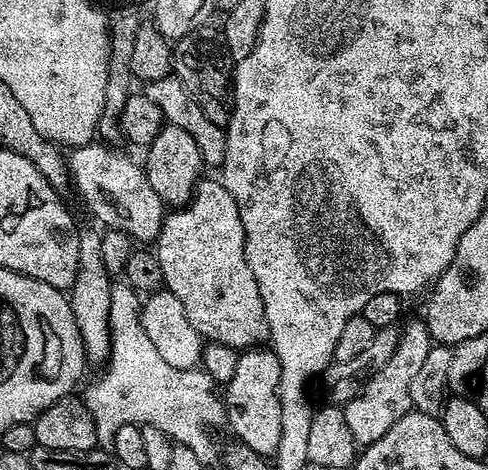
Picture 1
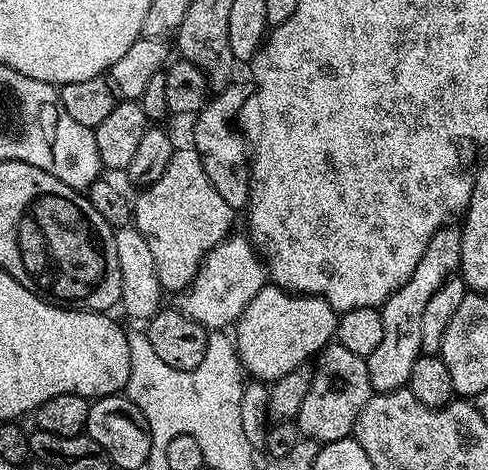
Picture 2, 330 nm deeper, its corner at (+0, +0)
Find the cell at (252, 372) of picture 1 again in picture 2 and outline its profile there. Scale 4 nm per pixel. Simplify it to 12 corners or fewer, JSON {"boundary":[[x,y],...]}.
{"boundary":[[265,283],[234,325],[243,371],[271,382],[333,343],[336,309]]}

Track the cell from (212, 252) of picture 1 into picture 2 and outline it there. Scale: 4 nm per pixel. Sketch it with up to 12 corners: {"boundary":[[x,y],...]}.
{"boundary":[[177,147],[134,227],[179,294],[233,231],[202,158]]}

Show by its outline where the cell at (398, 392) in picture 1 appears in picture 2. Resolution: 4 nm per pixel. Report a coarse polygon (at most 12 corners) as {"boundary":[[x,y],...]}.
{"boundary":[[439,228],[414,274],[380,308],[367,356],[373,393],[405,387],[422,346],[422,313],[457,275],[460,228]]}

